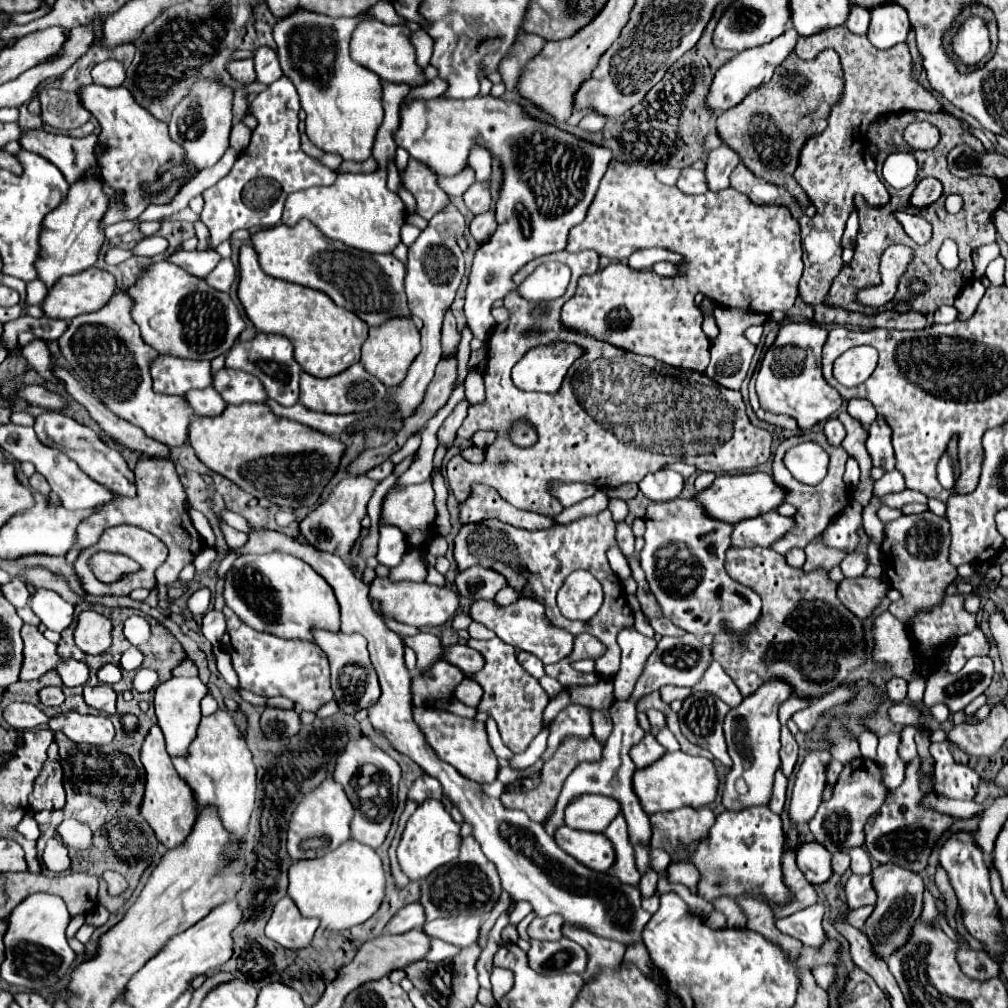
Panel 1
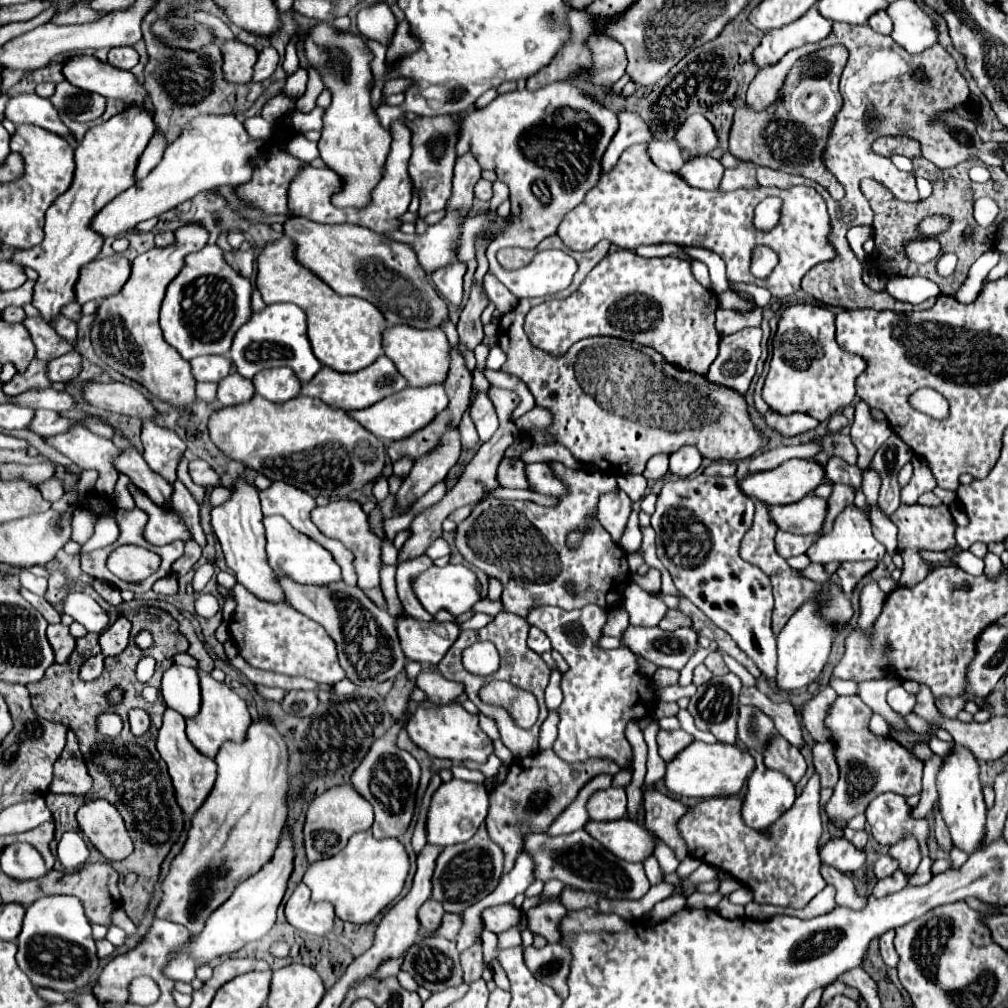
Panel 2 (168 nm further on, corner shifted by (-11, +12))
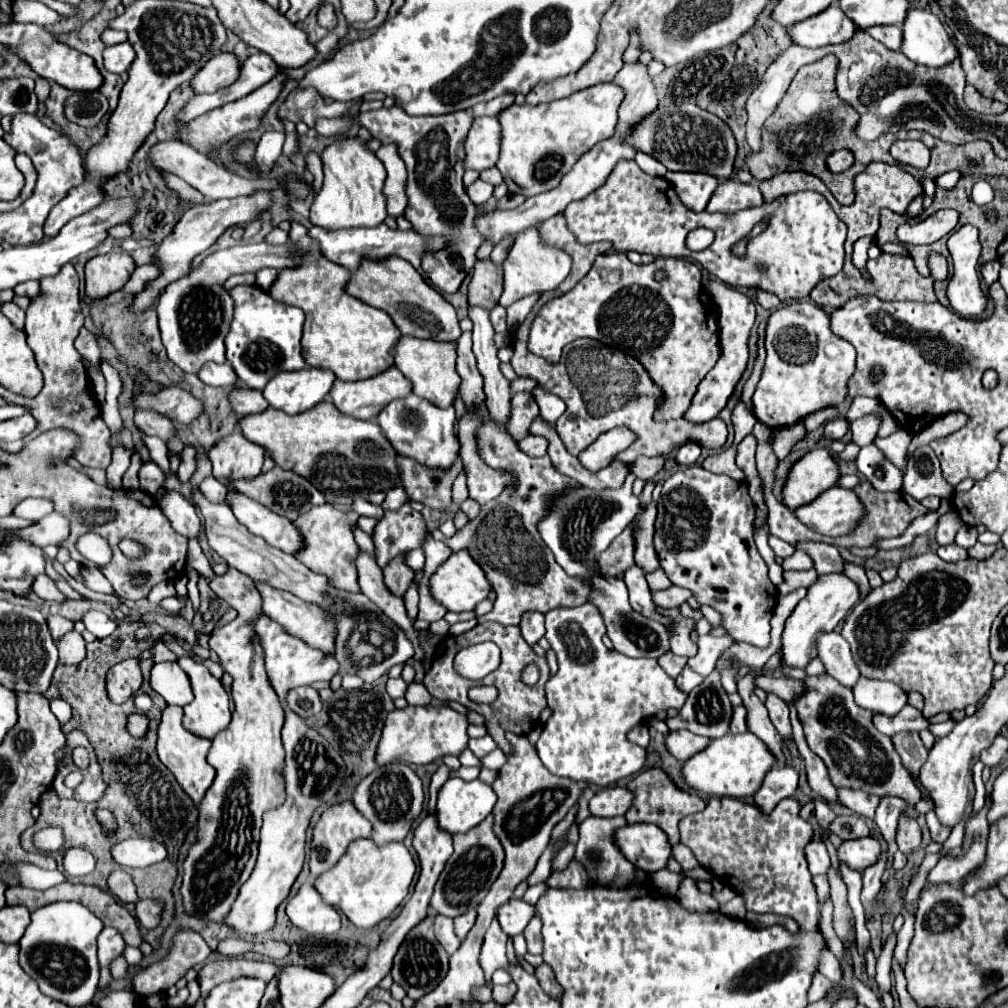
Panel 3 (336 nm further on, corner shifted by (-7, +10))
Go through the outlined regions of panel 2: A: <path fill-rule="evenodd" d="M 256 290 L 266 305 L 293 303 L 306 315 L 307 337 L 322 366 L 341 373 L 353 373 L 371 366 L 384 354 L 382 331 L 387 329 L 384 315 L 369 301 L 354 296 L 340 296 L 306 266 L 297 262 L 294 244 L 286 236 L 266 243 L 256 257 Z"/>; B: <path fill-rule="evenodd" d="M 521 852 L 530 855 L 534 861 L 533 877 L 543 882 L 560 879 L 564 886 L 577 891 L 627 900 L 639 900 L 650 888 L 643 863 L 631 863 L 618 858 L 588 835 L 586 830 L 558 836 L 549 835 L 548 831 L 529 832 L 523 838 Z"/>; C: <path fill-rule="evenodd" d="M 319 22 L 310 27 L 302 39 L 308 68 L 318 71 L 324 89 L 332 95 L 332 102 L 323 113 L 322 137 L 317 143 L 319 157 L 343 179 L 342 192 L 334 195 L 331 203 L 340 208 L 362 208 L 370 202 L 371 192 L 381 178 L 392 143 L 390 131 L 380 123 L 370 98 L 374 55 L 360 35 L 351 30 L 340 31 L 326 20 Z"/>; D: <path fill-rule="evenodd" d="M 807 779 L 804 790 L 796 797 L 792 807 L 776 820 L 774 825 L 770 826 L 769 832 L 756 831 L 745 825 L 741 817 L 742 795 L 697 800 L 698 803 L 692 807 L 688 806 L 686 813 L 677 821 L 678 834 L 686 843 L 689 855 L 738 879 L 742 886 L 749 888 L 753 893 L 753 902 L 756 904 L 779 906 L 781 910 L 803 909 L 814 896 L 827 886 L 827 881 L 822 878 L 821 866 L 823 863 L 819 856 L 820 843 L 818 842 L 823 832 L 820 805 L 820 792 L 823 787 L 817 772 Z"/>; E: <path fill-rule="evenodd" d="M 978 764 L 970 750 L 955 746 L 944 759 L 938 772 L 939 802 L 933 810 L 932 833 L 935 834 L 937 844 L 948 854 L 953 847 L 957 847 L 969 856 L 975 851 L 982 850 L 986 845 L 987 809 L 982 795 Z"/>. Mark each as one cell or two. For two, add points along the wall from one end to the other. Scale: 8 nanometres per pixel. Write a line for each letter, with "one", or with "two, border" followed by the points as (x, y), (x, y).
A: one
B: one
C: one
D: one
E: two, border (937, 806), (946, 826), (953, 846)

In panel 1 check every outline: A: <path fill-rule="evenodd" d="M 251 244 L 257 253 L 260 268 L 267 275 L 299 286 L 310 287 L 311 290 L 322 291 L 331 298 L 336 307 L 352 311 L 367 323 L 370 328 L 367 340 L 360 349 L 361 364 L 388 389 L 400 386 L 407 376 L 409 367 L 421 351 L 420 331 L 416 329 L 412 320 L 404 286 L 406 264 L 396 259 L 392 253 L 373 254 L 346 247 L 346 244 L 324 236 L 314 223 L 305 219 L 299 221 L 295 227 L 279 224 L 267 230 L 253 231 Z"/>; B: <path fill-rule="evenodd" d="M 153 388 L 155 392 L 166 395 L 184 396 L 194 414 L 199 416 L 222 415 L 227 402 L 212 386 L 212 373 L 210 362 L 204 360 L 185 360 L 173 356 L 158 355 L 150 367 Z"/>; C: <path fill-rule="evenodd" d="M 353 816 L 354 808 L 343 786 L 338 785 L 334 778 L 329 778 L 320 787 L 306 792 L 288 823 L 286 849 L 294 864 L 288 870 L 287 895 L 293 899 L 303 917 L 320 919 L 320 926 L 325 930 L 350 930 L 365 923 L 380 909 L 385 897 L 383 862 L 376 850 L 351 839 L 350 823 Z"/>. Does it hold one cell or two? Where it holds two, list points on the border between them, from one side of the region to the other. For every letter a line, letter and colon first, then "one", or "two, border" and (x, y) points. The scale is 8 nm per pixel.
A: two, border (411, 319), (401, 317), (389, 318), (385, 322), (370, 327)
B: two, border (211, 386), (192, 389), (184, 396)
C: two, border (350, 839), (348, 838), (321, 857), (301, 859), (294, 862)

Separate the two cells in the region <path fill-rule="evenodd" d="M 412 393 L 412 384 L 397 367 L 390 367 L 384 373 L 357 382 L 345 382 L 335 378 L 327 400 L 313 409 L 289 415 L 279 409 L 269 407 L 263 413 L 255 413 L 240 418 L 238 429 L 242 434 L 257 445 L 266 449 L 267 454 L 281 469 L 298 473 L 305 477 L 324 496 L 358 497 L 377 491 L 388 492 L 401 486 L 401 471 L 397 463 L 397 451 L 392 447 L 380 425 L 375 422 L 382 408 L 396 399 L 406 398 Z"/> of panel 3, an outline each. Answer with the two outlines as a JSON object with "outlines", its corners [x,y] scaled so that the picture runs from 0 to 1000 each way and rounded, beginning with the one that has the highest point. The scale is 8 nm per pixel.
{"outlines":[[[[390,363],[384,368],[381,368],[381,370],[359,378],[342,379],[332,375],[329,387],[327,391],[324,392],[324,395],[331,400],[331,403],[333,403],[338,410],[342,410],[353,416],[370,418],[373,417],[373,414],[379,409],[379,405],[385,402],[385,400],[393,396],[403,395],[407,390],[409,390],[407,377],[403,376],[399,369]]],[[[326,396],[313,402],[311,406],[287,412],[277,406],[267,404],[261,410],[253,410],[238,415],[236,426],[240,431],[255,441],[264,445],[265,450],[279,465],[296,469],[303,473],[321,492],[333,491],[337,493],[355,493],[374,487],[385,488],[398,482],[398,467],[394,459],[394,447],[389,443],[377,422],[370,418],[353,416],[342,410],[338,410]]]]}

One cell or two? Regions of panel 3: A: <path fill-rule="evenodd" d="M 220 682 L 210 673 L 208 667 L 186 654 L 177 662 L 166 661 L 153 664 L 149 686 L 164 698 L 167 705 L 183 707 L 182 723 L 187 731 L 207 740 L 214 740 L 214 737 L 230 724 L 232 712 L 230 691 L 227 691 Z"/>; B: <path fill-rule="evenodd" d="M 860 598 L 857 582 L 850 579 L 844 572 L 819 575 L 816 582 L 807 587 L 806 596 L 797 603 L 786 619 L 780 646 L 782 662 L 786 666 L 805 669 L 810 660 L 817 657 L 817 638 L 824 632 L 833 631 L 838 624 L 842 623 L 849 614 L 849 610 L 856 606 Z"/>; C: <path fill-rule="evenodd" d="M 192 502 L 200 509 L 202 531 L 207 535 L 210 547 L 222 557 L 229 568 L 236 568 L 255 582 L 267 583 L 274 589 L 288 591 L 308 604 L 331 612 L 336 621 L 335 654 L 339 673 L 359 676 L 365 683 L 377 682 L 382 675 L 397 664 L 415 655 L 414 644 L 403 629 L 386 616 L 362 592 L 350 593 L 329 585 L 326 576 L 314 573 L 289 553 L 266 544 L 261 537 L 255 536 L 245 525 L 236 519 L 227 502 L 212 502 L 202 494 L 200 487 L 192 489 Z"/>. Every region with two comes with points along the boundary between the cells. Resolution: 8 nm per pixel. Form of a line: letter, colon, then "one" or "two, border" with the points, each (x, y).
A: two, border (177, 662), (189, 678), (193, 695), (192, 699), (183, 707)
B: one
C: one

